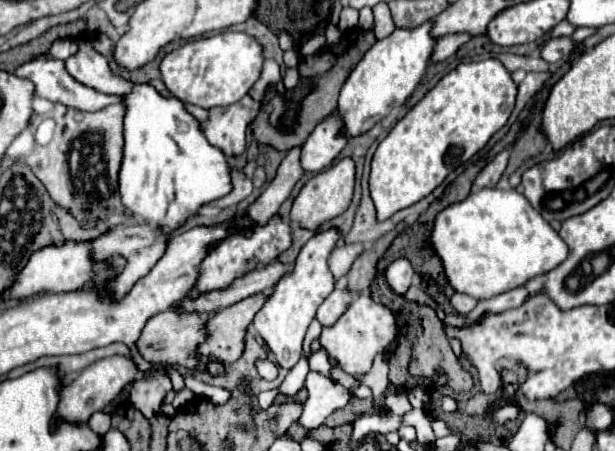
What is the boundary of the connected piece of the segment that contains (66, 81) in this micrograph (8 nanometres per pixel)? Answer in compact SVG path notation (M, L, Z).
M41 54L37 56L35 60L29 60L25 64L19 66L17 70L17 76L21 78L29 78L33 84L35 84L35 94L39 98L47 98L51 102L59 102L59 104L65 104L65 106L71 106L71 108L77 108L77 110L101 110L109 104L115 104L115 102L123 102L123 96L115 96L115 94L103 94L103 92L97 92L81 82L77 82L65 68L65 62L63 60L53 60L49 58L47 54Z

